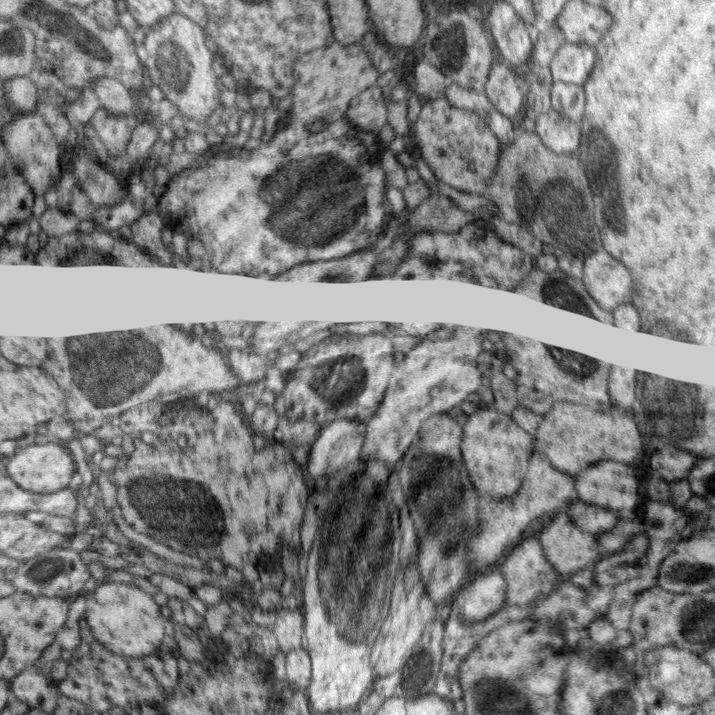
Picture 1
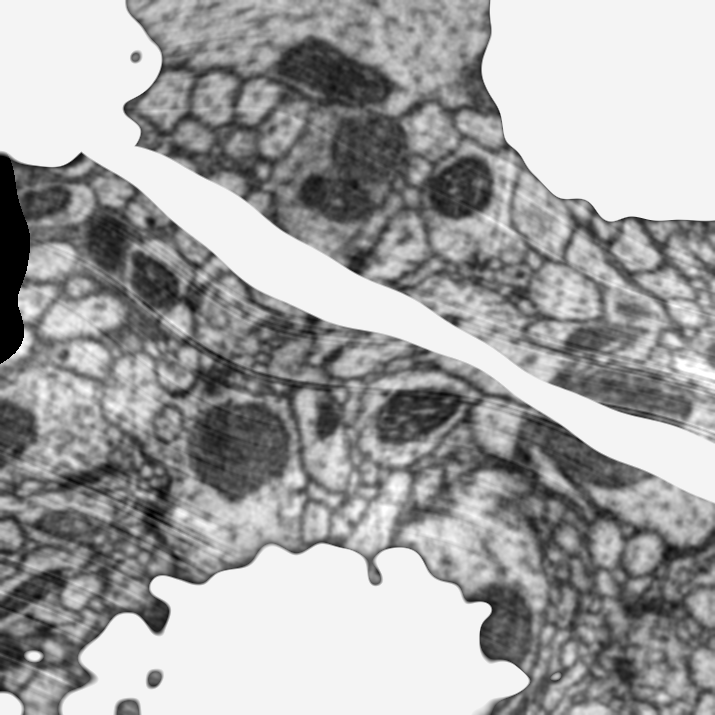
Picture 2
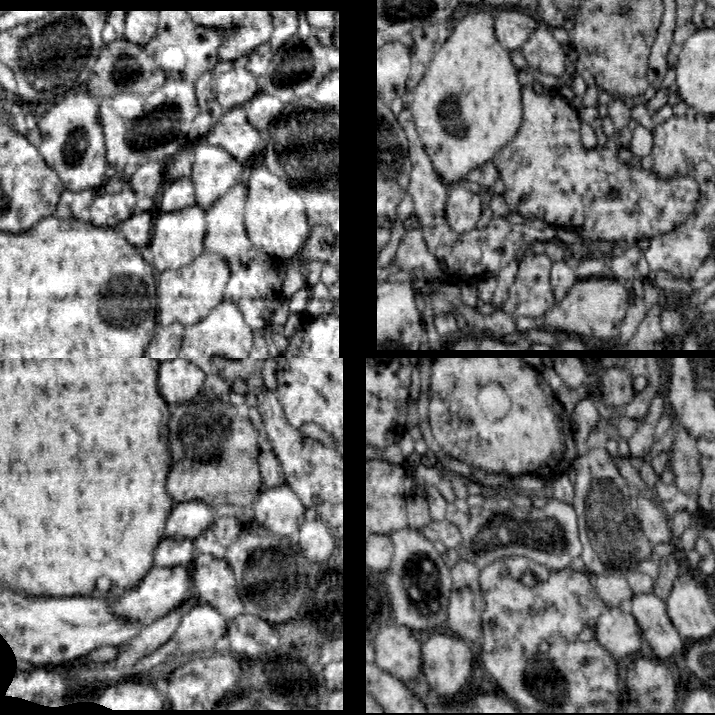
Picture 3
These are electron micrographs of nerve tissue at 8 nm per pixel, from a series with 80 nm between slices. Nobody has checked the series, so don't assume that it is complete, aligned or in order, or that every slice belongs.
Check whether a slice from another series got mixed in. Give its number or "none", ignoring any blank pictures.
none

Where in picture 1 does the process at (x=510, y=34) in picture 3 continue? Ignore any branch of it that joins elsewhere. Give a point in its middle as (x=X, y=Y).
(x=298, y=667)

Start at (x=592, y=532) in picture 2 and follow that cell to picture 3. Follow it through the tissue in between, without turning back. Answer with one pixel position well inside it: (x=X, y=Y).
(x=543, y=54)

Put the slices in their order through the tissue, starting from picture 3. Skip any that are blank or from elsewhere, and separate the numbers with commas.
3, 1, 2

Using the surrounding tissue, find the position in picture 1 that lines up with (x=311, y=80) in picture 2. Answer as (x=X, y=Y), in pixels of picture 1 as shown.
(x=588, y=152)

